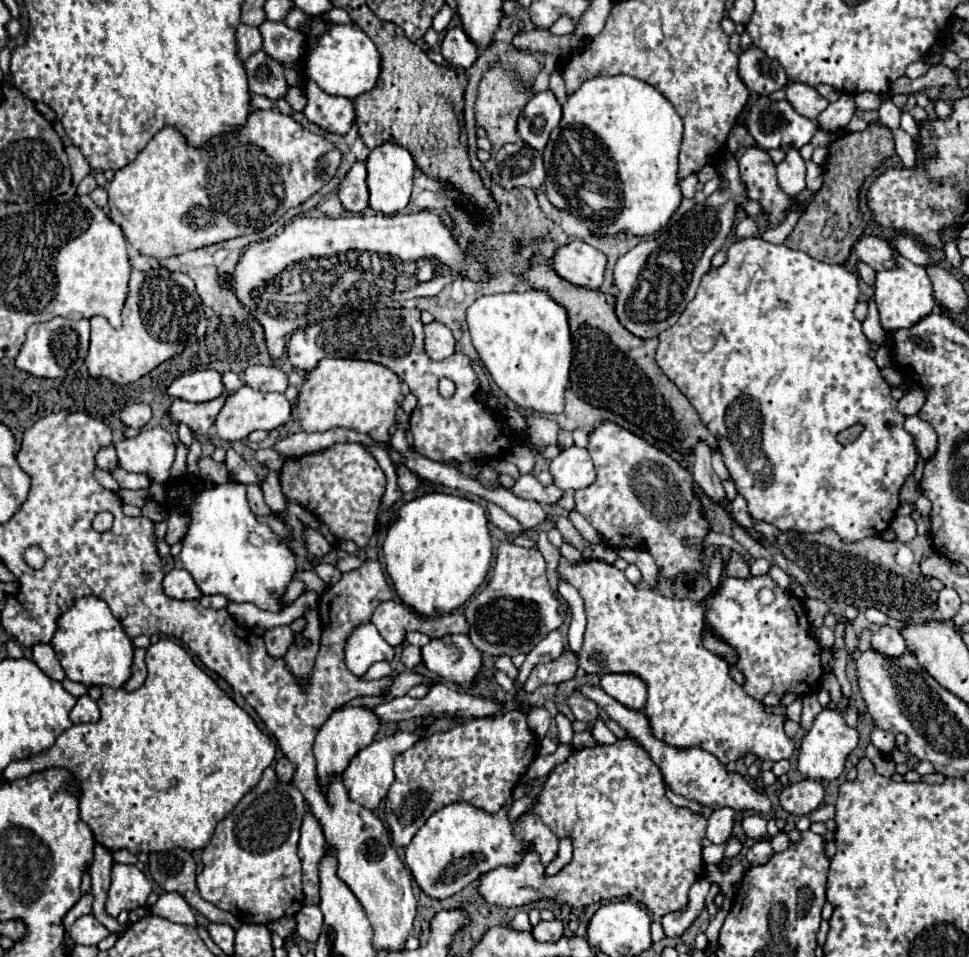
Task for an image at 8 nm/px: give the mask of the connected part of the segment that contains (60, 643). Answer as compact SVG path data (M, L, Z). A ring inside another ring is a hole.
M87 595L75 601L75 605L57 619L57 631L51 639L61 667L71 681L91 685L123 687L131 677L133 643L121 629L121 623L113 617L107 603L95 595Z

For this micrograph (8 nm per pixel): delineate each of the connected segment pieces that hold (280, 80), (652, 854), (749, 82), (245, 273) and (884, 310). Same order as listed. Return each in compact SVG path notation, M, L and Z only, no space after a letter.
M263 49L245 59L245 69L249 77L251 93L265 95L273 101L287 95L287 81L283 75L283 65L271 59Z
M631 737L617 739L613 745L573 749L573 753L549 773L541 795L527 813L539 815L559 839L569 837L573 841L573 859L557 875L545 875L537 851L525 851L521 863L513 867L497 867L481 877L479 893L487 903L499 907L523 907L533 901L555 899L557 903L567 903L571 907L585 907L605 899L635 897L655 917L663 917L673 911L683 911L689 903L687 893L691 885L705 875L701 839L705 837L707 817L693 813L687 807L675 807L665 797L665 783L659 767Z
M749 47L739 55L739 77L757 95L771 95L787 85L783 67L757 47Z
M419 211L419 213L395 213L395 215L353 215L353 217L295 217L281 235L271 237L269 241L263 243L253 243L247 247L245 255L235 267L233 279L235 279L235 291L239 301L251 311L251 315L265 327L265 339L269 347L269 357L277 361L285 353L285 337L293 333L299 327L307 327L311 323L311 317L295 317L295 319L283 319L283 317L271 317L267 311L261 307L261 291L265 289L265 283L273 283L285 271L285 267L299 263L301 259L319 259L319 257L331 257L341 251L359 251L367 249L379 255L393 255L401 261L415 261L415 259L435 259L437 265L445 267L445 273L433 275L431 281L415 285L405 291L405 299L413 297L433 297L437 295L447 283L451 283L457 275L467 275L473 281L487 281L487 271L475 263L465 251L459 249L459 243L449 235L447 227L443 221L429 213L429 211Z
M897 257L897 269L877 273L875 303L881 315L881 325L889 333L897 329L909 329L913 327L913 323L927 317L935 307L935 295L933 295L933 285L925 267L915 265L907 261L905 257Z

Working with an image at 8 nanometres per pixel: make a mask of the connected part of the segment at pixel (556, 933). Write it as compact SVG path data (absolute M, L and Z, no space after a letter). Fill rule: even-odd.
M555 919L555 921L539 921L539 925L533 927L531 935L537 941L557 941L563 935L563 923L559 919Z

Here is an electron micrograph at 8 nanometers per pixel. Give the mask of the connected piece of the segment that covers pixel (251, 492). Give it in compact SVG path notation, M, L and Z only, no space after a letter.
M261 483L255 485L247 485L247 501L249 507L255 515L271 515L271 509L267 507L265 499L263 499L263 491L261 491Z

